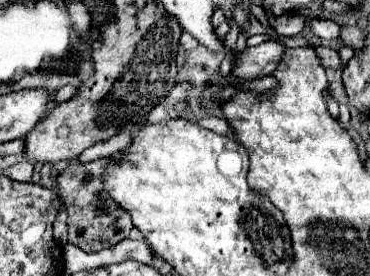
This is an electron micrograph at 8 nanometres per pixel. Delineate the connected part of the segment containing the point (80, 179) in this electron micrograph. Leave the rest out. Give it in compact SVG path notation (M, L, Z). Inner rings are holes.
M100 157L90 163L70 161L58 175L58 195L68 211L68 241L86 253L108 249L130 235L132 217L104 189L104 173L112 165L110 157Z

